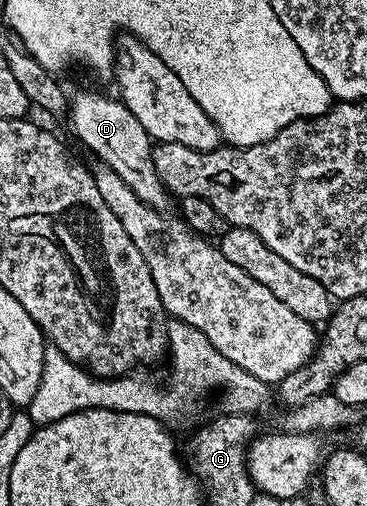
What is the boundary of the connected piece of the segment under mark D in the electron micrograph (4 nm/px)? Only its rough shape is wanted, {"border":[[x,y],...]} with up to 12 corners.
{"border":[[73,95],[68,122],[140,200],[165,211],[152,139],[121,99]]}

